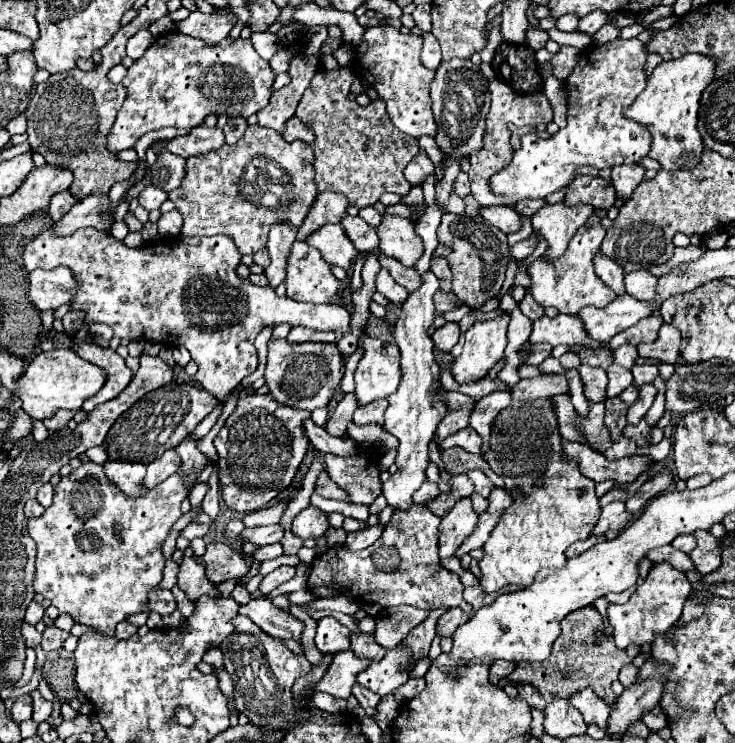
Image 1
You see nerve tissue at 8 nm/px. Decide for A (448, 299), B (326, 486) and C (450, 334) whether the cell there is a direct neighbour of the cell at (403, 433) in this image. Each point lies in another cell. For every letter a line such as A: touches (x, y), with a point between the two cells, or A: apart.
A: touches (433, 299)
B: apart
C: touches (433, 342)

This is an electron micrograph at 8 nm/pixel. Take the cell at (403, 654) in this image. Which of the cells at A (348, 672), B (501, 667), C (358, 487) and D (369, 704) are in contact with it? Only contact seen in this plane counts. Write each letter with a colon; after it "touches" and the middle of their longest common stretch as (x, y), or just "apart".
A: touches (361, 671)
B: apart
C: apart
D: touches (369, 689)

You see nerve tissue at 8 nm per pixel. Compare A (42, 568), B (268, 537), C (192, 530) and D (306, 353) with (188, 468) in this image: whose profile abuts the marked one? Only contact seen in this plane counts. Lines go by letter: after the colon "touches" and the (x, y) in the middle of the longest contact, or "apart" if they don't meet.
A: touches (183, 480)
B: apart
C: apart
D: apart

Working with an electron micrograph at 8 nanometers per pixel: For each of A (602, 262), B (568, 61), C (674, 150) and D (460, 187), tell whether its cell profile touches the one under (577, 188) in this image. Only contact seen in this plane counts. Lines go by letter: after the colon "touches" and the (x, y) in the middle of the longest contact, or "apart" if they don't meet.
A: apart
B: apart
C: apart
D: apart

